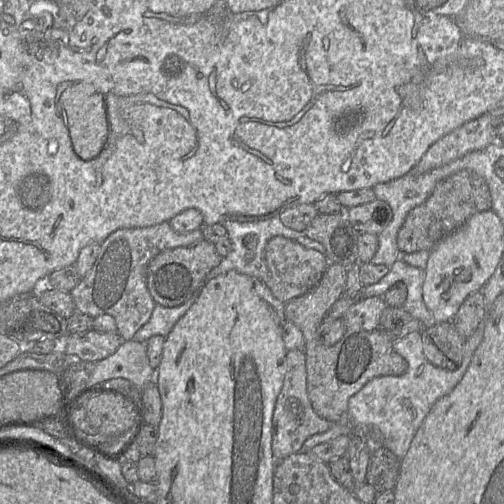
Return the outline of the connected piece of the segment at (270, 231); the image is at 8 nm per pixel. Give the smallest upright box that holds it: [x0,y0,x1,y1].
[205,217,326,285]

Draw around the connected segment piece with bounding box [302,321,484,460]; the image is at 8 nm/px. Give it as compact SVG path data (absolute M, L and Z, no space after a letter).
M484 321L479 324L477 329L470 337L466 338L463 359L455 370L439 368L427 360L423 353L421 332L419 331L409 333L404 338L393 342L392 345L394 351L402 356L408 363L406 372L400 376L387 375L375 377L367 382L359 392L354 394L349 399L346 420L343 423L331 424L331 427L327 431L317 433L309 437L303 443L302 451L309 451L318 444L328 442L343 434L359 433L370 427L375 427L381 432L383 436L383 447L388 448L400 460L402 460L408 451L415 434L417 433L432 406L438 399L449 394L464 376L475 350L483 339L483 334Z

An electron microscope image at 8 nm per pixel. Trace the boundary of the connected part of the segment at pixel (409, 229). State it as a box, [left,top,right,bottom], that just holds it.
[397,169,492,254]

